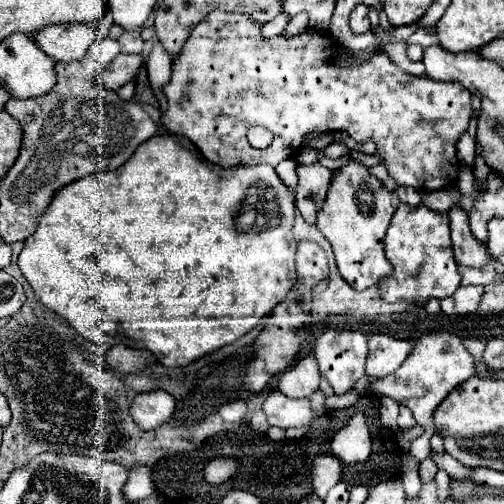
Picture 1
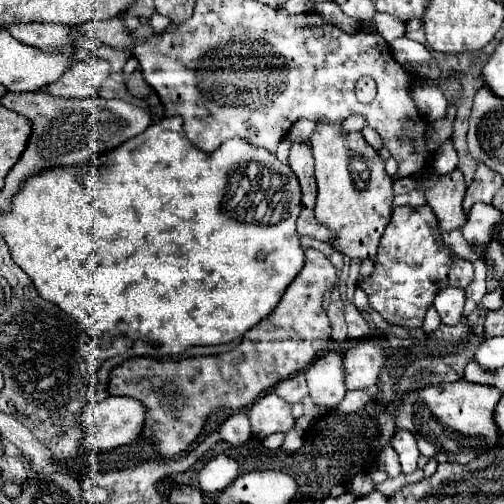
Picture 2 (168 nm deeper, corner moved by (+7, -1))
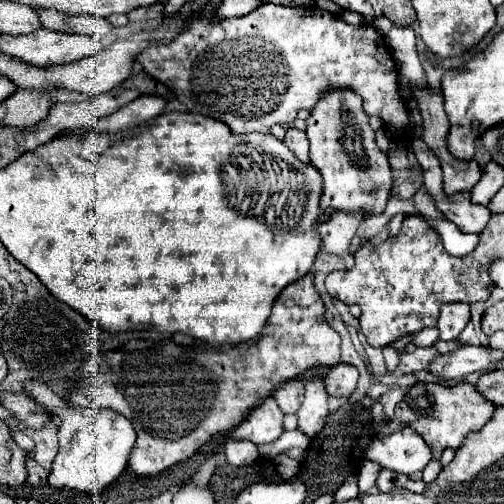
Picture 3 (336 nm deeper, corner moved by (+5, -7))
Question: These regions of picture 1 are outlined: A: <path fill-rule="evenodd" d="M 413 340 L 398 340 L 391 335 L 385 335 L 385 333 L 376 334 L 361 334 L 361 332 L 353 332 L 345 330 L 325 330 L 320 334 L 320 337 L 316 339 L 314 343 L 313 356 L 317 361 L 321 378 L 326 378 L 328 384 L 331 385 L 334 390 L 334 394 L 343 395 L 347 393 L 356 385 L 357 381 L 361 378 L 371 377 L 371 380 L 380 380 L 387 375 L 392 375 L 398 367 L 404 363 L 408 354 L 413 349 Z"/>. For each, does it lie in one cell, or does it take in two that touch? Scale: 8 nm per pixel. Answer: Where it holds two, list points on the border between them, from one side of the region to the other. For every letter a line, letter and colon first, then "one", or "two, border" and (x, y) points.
A: two, border (369, 336), (367, 338), (367, 354), (364, 361), (365, 375)

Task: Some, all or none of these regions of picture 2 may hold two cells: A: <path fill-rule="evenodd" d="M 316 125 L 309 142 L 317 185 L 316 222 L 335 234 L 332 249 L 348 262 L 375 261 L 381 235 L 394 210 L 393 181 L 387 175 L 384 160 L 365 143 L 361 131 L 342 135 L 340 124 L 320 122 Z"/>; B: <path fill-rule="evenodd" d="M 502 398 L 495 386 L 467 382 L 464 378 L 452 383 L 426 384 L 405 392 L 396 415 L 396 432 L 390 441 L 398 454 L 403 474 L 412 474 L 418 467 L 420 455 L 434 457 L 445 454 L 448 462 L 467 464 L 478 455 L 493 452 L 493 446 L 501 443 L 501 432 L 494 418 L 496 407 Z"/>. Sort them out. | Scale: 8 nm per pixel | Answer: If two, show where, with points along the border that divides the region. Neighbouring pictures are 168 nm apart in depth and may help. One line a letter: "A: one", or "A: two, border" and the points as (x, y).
A: one
B: two, border (396, 429), (406, 428), (412, 434), (420, 454)

